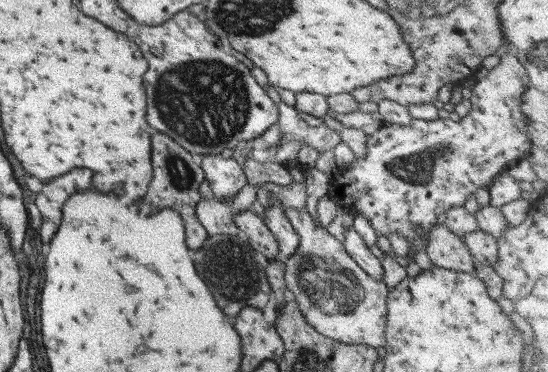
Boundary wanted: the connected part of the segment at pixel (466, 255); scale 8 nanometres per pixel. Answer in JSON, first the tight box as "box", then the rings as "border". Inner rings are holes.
{"box":[426,224,474,273],"border":[[[443,224],[435,225],[429,231],[426,251],[437,267],[463,273],[474,273],[474,260],[468,246]]]}

